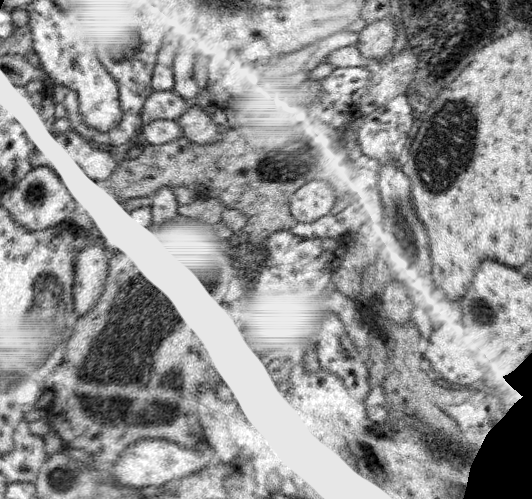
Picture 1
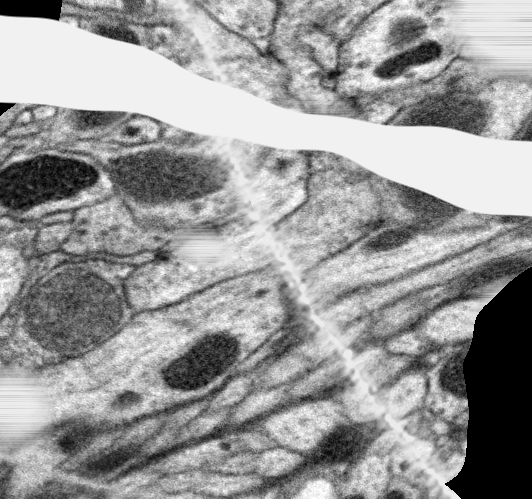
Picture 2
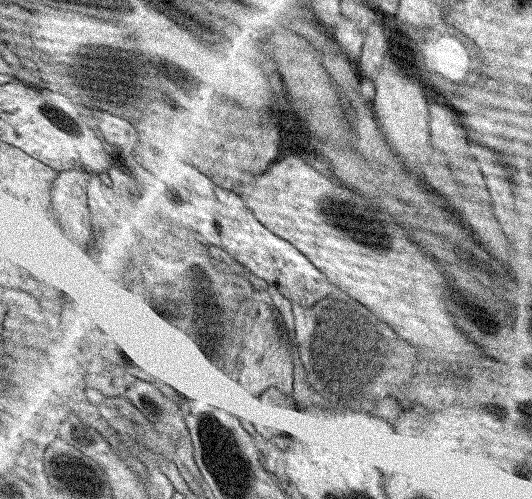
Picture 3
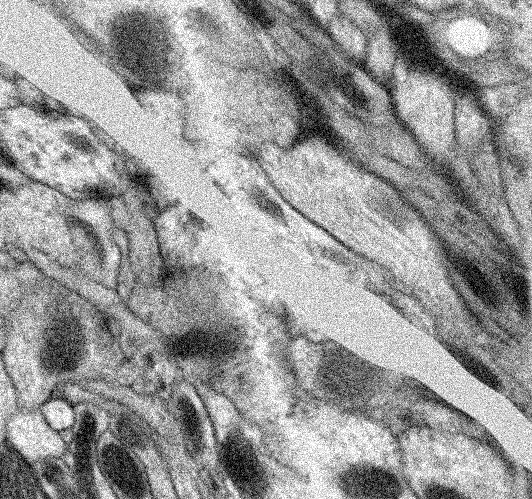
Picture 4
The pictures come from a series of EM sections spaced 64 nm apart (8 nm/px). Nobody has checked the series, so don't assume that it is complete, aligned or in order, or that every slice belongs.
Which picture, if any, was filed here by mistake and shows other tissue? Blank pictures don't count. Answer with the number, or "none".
1

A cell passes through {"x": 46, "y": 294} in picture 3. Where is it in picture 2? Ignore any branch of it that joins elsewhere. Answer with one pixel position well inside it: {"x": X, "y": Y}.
{"x": 324, "y": 50}

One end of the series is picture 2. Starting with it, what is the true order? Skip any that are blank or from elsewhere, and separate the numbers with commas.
2, 3, 4

